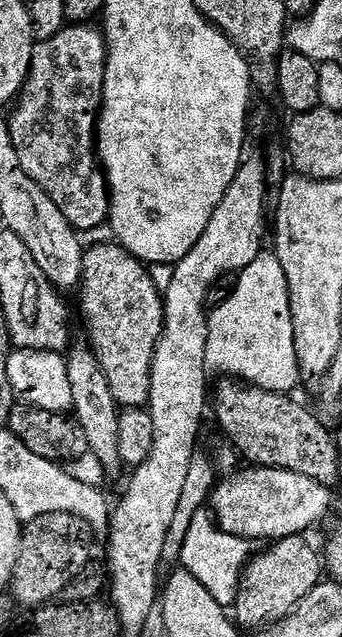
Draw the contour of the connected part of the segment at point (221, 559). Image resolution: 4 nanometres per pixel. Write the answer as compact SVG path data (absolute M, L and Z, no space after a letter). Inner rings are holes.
M202 511L197 513L191 521L184 540L180 568L190 572L195 579L211 593L216 603L224 607L236 606L241 574L245 572L251 556L250 542L233 534L228 534L217 525L217 520L212 512Z

